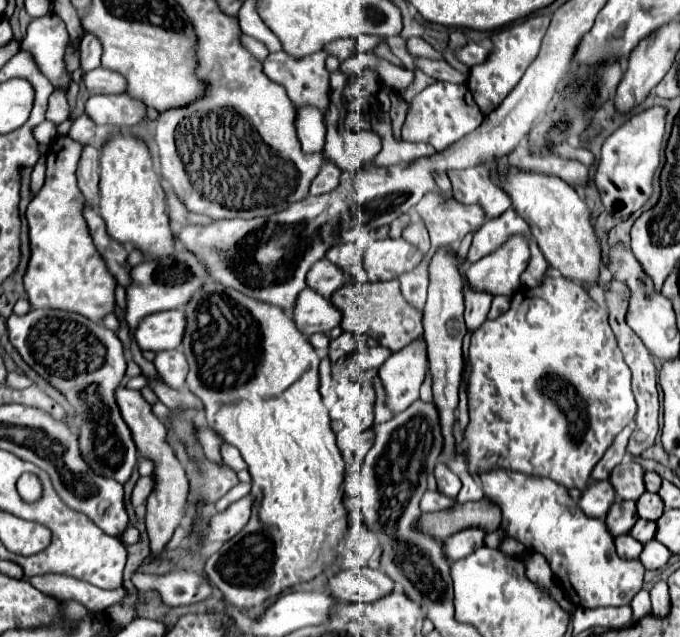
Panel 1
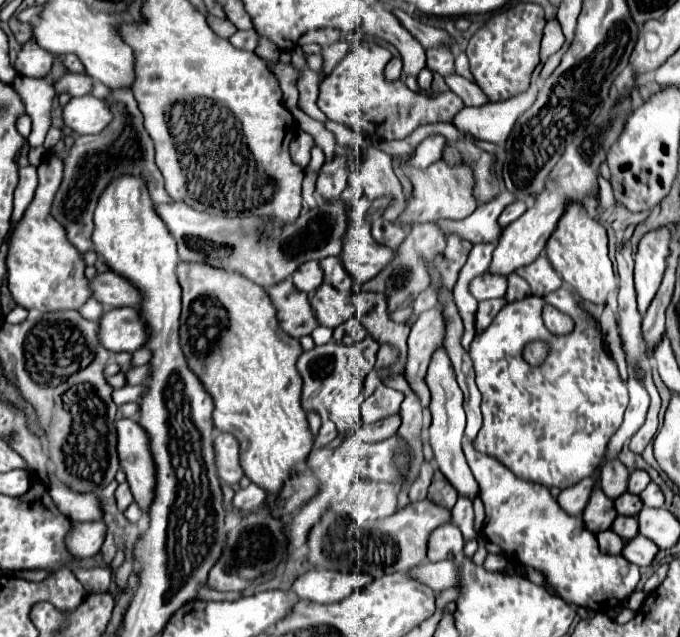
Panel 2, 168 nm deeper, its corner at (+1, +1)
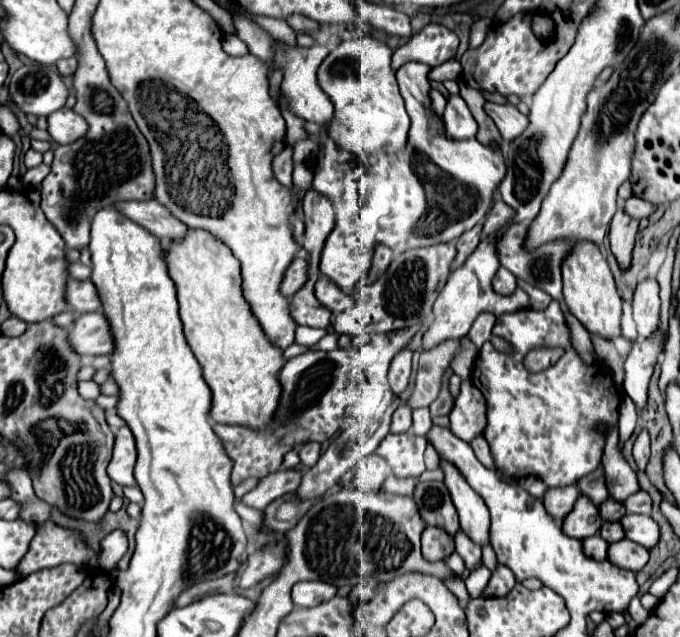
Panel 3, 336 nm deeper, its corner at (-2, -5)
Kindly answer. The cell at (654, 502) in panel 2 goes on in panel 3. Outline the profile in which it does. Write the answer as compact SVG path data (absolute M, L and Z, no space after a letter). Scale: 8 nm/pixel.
M645 490L635 492L631 498L623 500L623 506L627 512L637 512L637 514L649 514L651 512L651 498Z

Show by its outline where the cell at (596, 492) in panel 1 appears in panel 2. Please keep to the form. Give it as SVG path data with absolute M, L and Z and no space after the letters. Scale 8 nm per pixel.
M590 476L590 478L584 478L582 482L562 490L562 494L558 496L558 504L572 516L582 516L582 510L586 508L586 502L590 500L590 494L594 490L594 484L596 480Z

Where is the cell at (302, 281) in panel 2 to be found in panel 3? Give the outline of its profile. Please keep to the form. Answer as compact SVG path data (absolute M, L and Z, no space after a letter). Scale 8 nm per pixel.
M301 256L293 258L293 264L285 270L285 276L281 280L281 294L285 298L291 298L307 280L307 260Z

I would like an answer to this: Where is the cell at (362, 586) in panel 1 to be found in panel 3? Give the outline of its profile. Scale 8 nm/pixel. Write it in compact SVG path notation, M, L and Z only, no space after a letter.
M297 582L291 588L293 602L301 608L309 608L309 606L317 606L321 602L327 602L335 594L337 594L337 588L327 582Z

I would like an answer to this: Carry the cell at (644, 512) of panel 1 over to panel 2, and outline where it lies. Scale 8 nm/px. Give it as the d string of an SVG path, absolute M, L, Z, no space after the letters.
M630 492L622 494L620 498L616 498L616 500L614 500L614 504L616 504L618 514L622 514L622 516L636 516L636 514L638 514L638 510L644 506L644 504L642 504L642 500L640 500L640 496L630 494Z

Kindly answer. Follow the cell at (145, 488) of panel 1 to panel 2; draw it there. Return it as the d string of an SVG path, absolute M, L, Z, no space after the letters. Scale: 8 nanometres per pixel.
M122 482L122 484L118 486L118 490L116 490L116 500L118 500L118 508L120 508L120 510L126 510L126 508L134 502L134 498L132 498L132 494L130 494L130 486L126 486L126 482Z

